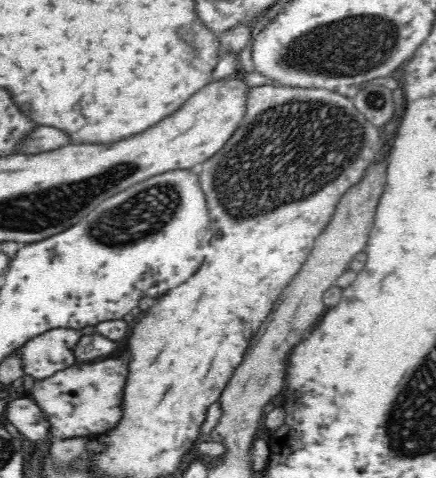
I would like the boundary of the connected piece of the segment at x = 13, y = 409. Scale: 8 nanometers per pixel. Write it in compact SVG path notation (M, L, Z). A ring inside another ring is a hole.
M31 395L19 397L6 404L5 416L10 424L16 426L24 438L30 441L52 440L50 423L44 418L44 413L32 399Z

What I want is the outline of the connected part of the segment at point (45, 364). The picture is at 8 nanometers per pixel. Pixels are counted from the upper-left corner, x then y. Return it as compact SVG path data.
M57 328L30 338L16 354L24 375L37 381L78 363L75 346L82 337L78 329Z

